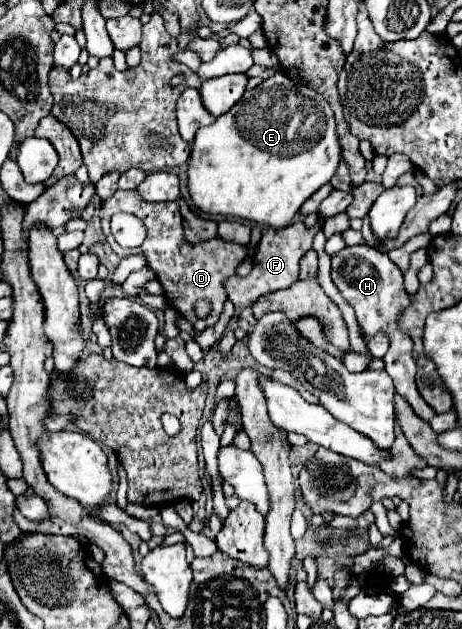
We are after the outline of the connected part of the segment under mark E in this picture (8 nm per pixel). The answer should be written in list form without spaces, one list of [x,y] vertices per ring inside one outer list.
[[[277,73],[255,89],[247,89],[229,113],[219,115],[211,125],[195,133],[189,155],[187,189],[195,209],[205,217],[239,217],[281,229],[293,221],[305,199],[331,181],[339,161],[341,147],[337,143],[335,119],[329,103],[313,89],[293,83],[285,73]]]

